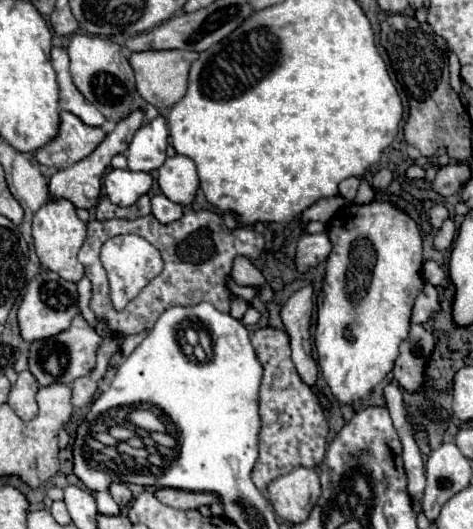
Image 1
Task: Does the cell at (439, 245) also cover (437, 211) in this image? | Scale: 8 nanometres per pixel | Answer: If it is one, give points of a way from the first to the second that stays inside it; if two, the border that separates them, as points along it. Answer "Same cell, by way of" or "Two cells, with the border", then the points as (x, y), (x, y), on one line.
Two cells, with the border (437, 230), (440, 229), (440, 227), (442, 227), (446, 219), (452, 217)

